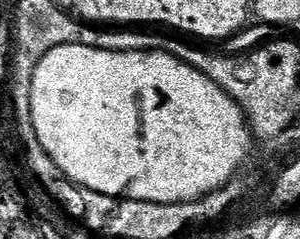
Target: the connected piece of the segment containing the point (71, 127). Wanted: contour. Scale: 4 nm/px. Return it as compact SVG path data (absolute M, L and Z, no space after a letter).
M80 41L63 43L45 53L32 79L33 92L30 93L30 103L33 111L31 130L34 132L34 139L56 163L64 178L75 184L77 188L85 187L98 193L151 203L189 203L226 186L227 182L236 177L245 166L243 163L247 161L248 154L252 155L254 151L254 138L249 131L249 122L239 104L210 77L202 74L197 67L191 67L183 59L168 51L116 52L95 45L87 47Z

